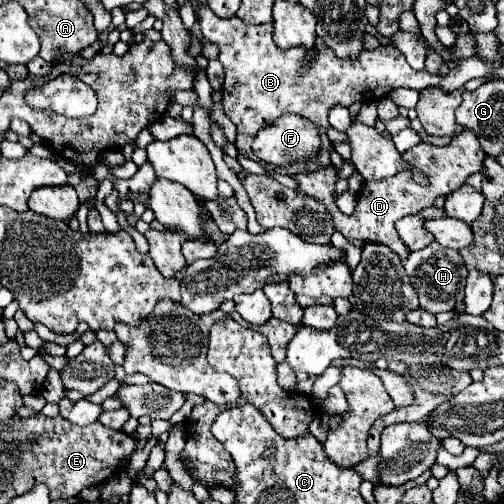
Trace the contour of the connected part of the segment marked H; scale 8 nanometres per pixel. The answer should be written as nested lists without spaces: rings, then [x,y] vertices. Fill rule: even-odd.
[[[431,242],[427,248],[411,252],[411,256],[403,262],[403,266],[405,266],[405,270],[413,282],[413,288],[419,294],[421,306],[431,314],[453,310],[453,306],[457,302],[461,302],[461,296],[465,296],[463,290],[465,290],[467,268],[465,268],[461,254],[457,250],[441,248],[441,244]]]

